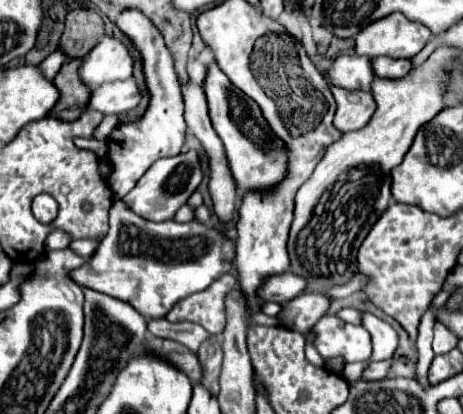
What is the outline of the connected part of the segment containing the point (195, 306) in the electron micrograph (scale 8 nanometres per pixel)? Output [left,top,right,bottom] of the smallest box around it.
[166,273,236,335]

